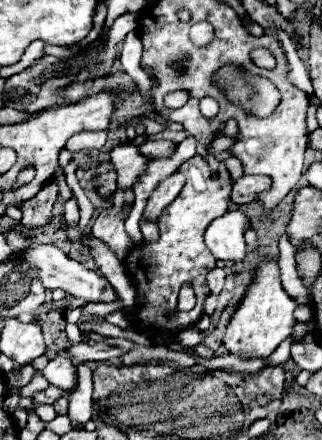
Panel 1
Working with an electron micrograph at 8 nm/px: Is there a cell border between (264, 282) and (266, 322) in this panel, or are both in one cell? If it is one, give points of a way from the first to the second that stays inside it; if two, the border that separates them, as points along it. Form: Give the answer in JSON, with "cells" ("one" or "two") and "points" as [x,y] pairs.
{"cells":"one","points":[[265,320]]}

